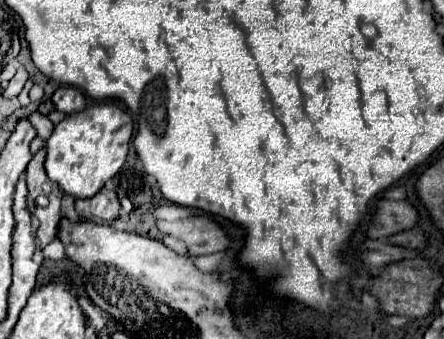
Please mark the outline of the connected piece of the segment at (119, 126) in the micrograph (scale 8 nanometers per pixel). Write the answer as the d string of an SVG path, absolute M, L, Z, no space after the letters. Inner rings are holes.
M59 87L53 93L51 101L55 109L65 113L67 117L59 125L55 125L55 131L47 141L47 177L55 181L63 193L73 195L75 199L89 199L97 195L125 163L127 143L133 135L133 119L115 103L95 103L85 109L85 95L73 87Z

